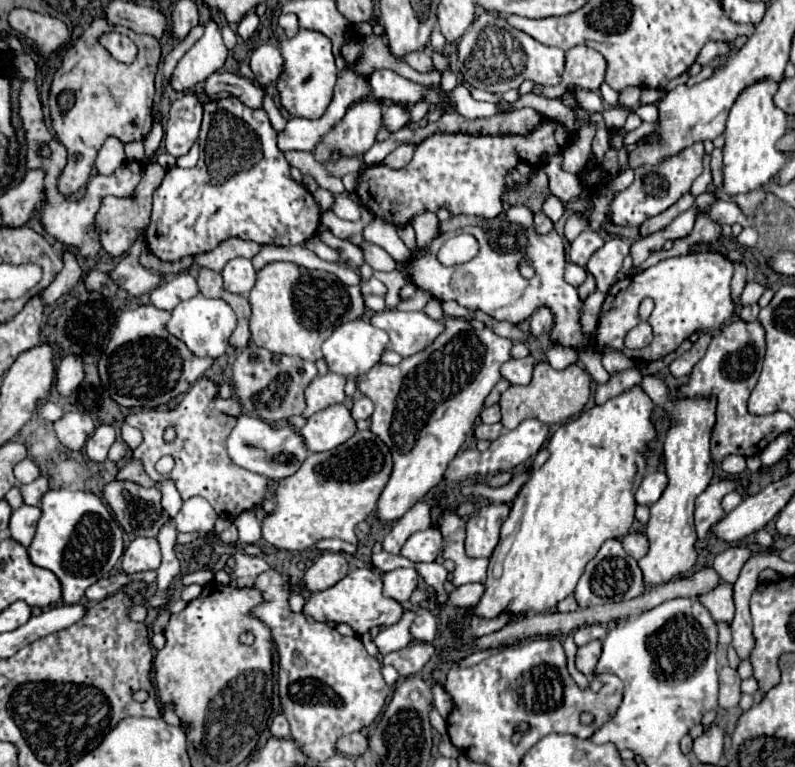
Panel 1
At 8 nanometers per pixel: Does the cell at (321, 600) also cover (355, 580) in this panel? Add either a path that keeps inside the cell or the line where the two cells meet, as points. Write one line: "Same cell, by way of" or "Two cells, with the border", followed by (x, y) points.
Same cell, by way of (323, 595), (353, 594)

